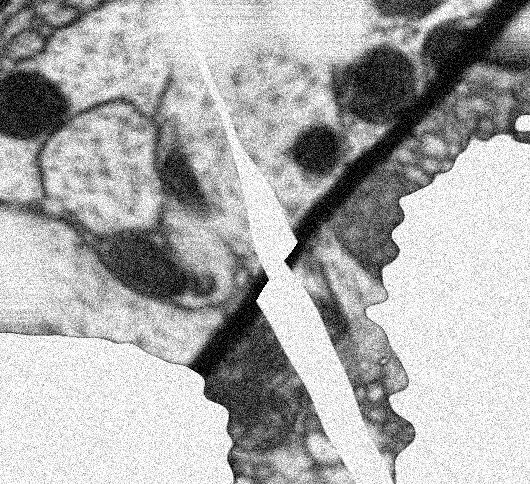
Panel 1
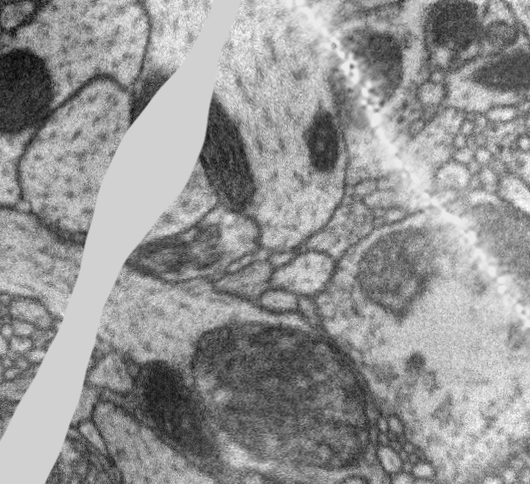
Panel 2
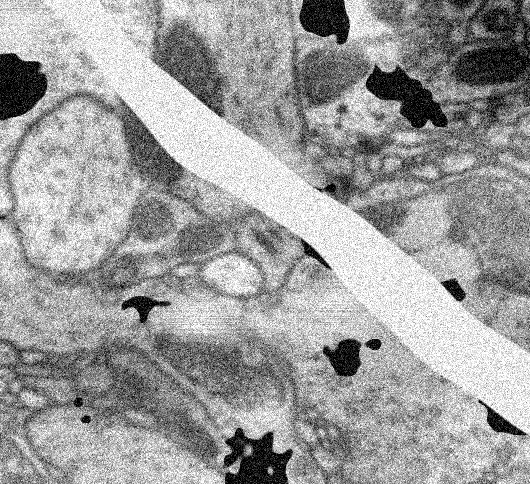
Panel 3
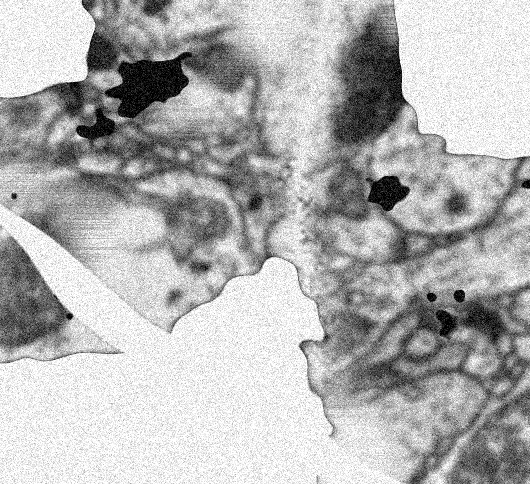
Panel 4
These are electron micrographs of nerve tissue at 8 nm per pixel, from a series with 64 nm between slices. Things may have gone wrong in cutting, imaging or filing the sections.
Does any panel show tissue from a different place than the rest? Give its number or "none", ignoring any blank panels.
none

